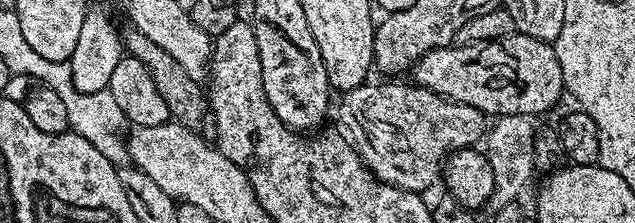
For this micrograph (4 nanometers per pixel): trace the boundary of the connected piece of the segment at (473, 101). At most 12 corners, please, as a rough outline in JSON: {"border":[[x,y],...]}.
{"border":[[555,46],[436,47],[410,79],[487,117],[566,95]]}

